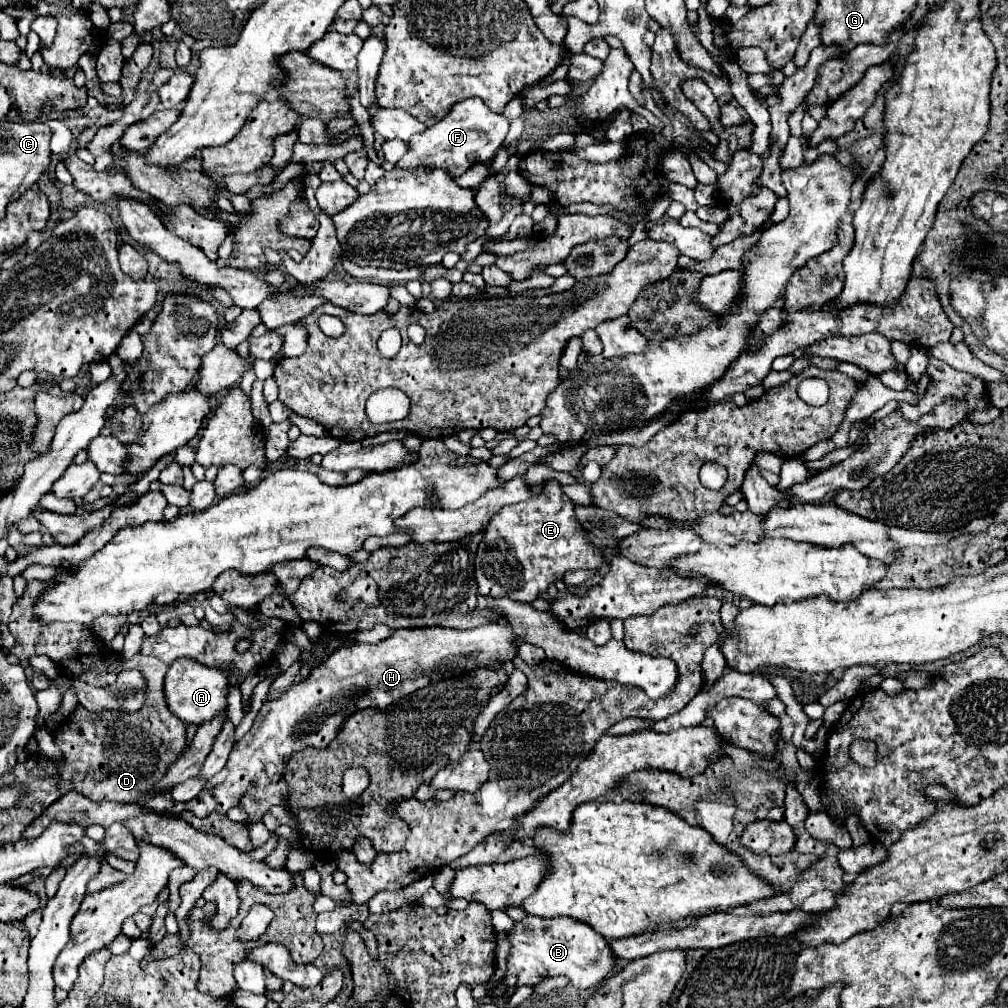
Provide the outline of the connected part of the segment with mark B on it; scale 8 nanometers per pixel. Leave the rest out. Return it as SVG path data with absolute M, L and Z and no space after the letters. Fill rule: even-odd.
M527 916L525 920L515 922L515 928L509 932L509 942L511 954L507 958L505 984L491 994L493 998L503 996L507 986L535 986L545 978L545 974L567 976L571 984L579 990L597 988L613 972L617 962L609 942L601 938L601 934L597 934L585 922L577 922L565 916Z

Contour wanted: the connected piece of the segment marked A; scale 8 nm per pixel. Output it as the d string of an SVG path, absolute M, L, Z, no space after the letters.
M181 660L173 662L165 674L165 700L169 710L181 718L185 724L203 724L205 720L211 720L219 712L227 708L227 692L229 692L229 676L221 672L219 668L201 666L193 660Z

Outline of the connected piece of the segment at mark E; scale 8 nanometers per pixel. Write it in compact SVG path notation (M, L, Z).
M547 480L541 494L503 506L493 514L485 528L485 538L475 554L475 578L479 594L493 598L511 598L531 604L543 598L551 584L563 580L569 570L595 570L607 562L607 556L593 546L587 530L575 518L575 504L561 490L557 480Z

